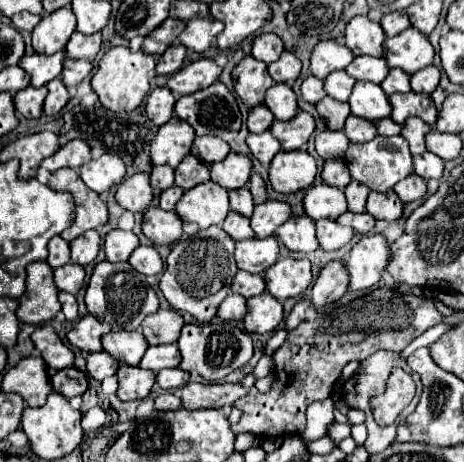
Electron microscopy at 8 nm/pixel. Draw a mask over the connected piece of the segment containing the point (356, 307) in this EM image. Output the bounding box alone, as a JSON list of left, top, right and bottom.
[233,285,443,437]

